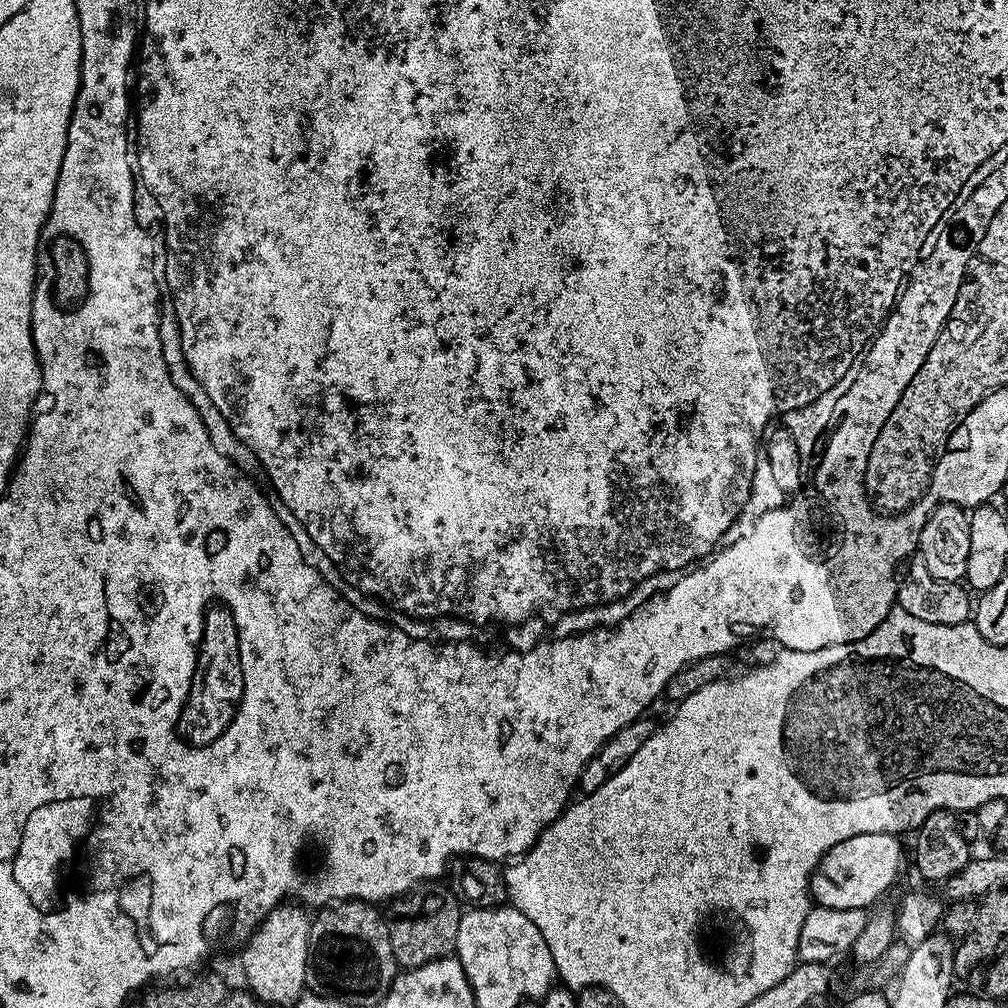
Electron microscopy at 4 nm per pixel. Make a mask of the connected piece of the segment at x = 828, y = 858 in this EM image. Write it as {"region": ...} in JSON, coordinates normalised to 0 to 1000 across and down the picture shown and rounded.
{"region":[[[864,825],[831,835],[813,851],[812,859],[806,864],[805,892],[815,901],[864,902],[872,894],[869,892],[889,873],[893,856],[897,853],[893,833],[892,828],[883,825]]]}

